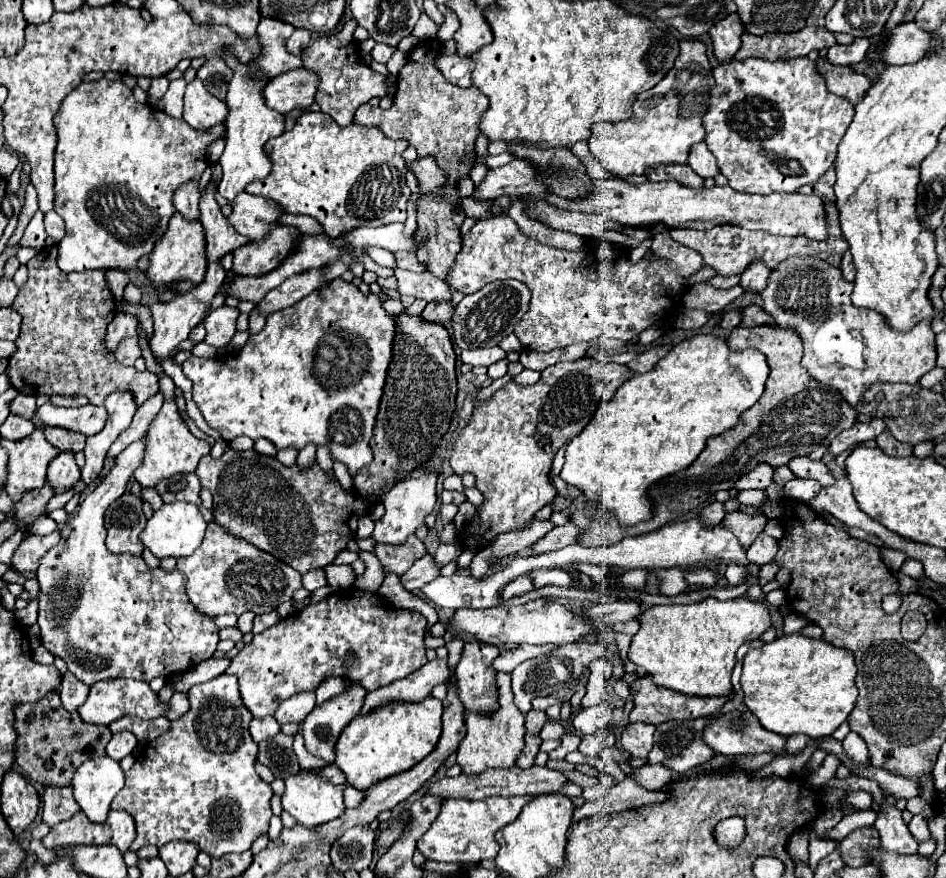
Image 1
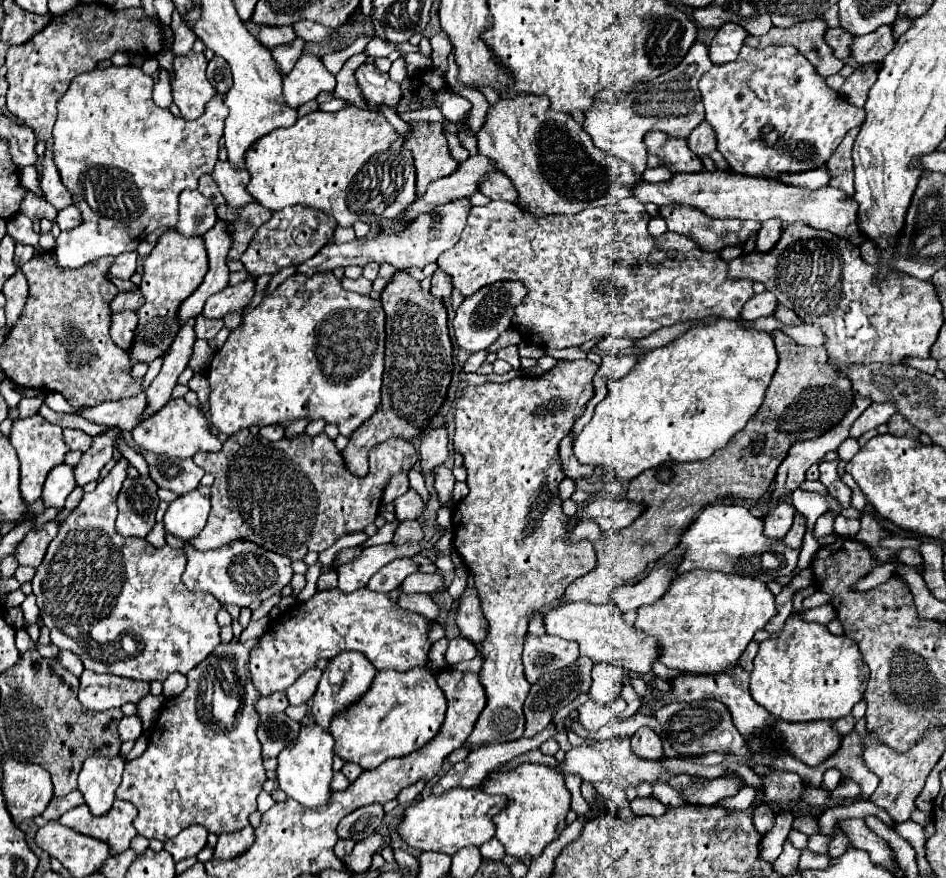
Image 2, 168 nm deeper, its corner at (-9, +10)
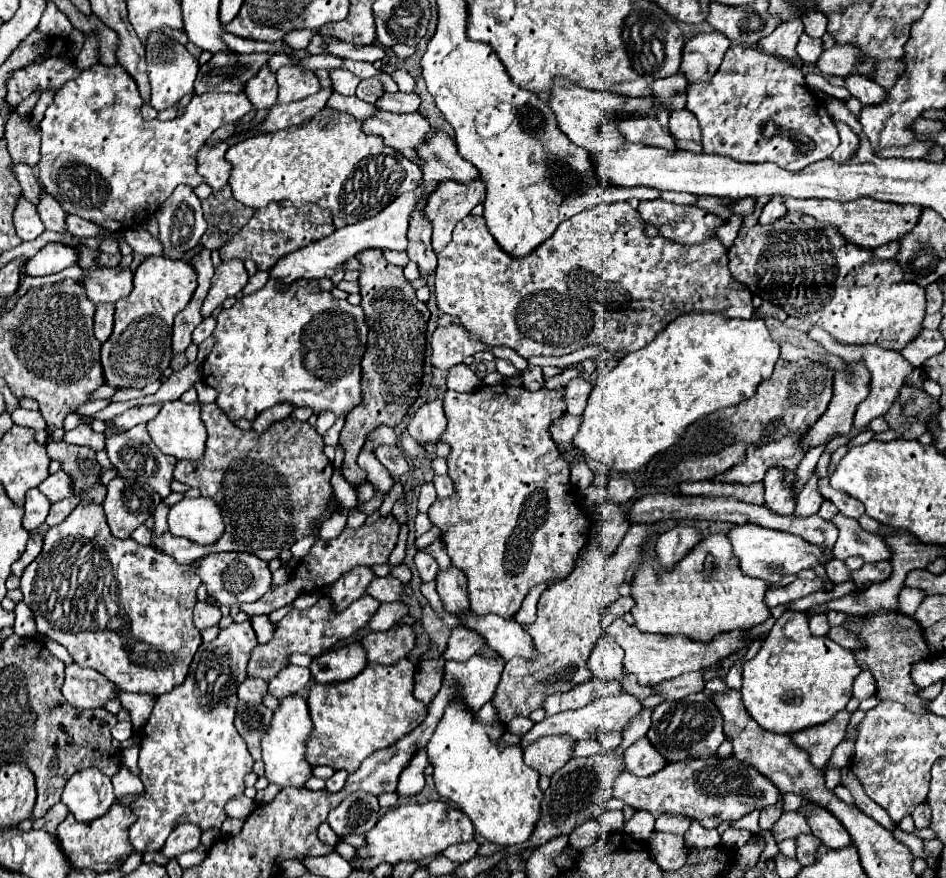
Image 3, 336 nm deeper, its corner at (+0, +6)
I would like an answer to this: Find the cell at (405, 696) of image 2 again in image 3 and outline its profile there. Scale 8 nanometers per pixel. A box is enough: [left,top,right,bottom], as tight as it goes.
[307,658,427,774]

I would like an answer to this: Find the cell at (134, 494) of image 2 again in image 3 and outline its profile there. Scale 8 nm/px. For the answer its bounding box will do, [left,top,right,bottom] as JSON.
[103,476,161,538]

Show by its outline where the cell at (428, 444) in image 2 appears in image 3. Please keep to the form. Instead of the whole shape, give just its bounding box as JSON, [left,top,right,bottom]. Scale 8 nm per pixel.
[407,398,447,446]

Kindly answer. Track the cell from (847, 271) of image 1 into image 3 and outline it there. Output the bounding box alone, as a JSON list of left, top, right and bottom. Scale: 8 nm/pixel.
[873,242,899,258]

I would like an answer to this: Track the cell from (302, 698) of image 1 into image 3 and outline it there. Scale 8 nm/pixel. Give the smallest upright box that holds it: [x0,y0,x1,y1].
[269,666,311,698]

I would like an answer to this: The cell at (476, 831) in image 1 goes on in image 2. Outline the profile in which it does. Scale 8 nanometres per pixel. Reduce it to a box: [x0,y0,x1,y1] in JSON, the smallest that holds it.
[398,788,508,856]

